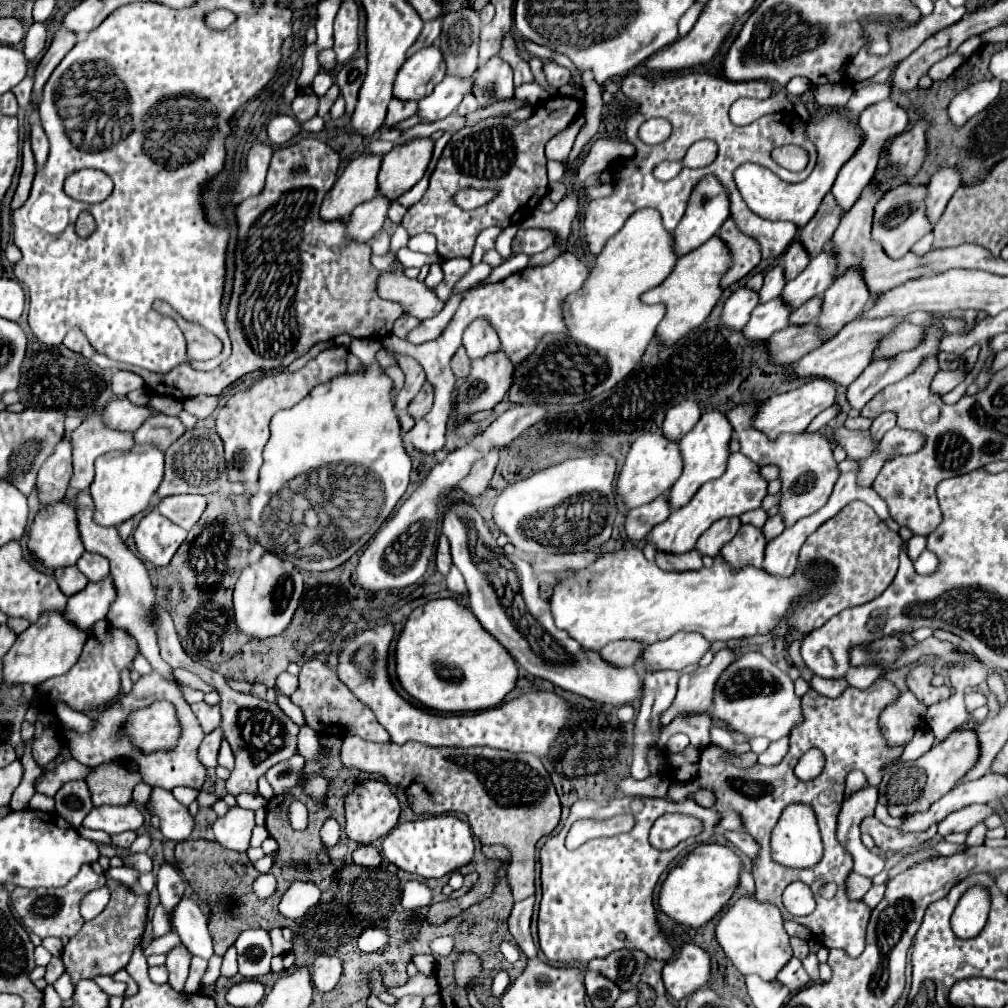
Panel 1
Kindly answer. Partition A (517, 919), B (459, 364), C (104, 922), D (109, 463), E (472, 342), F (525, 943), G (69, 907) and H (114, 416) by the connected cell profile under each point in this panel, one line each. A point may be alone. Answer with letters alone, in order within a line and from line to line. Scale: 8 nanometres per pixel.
A F
B
C
D
E
G
H

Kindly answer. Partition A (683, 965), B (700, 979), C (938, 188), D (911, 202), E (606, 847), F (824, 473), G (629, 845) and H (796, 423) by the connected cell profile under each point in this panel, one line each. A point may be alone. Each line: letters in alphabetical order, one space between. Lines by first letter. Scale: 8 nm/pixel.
A B
C
D
E G
F
H

